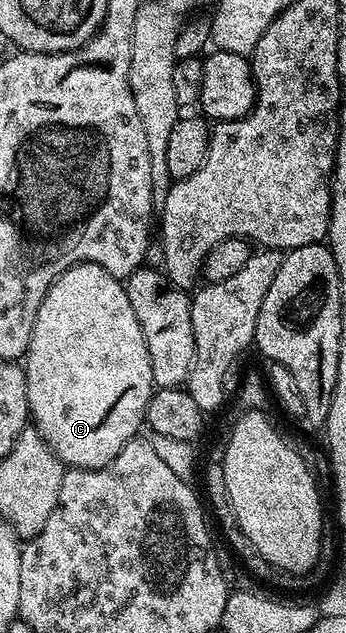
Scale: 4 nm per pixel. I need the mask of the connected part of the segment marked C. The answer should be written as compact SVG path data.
M74 263L49 286L49 292L43 297L43 301L39 305L39 313L35 317L35 329L29 342L29 350L23 359L23 366L27 397L29 398L29 415L31 419L37 422L37 431L42 435L40 438L48 450L55 452L62 464L73 469L92 469L104 467L105 464L110 463L121 452L122 445L138 434L137 426L140 423L142 426L145 411L149 408L149 399L155 390L147 341L141 323L136 319L135 309L131 307L131 302L128 301L126 284L111 273L107 273L107 269L103 269L97 263Z

